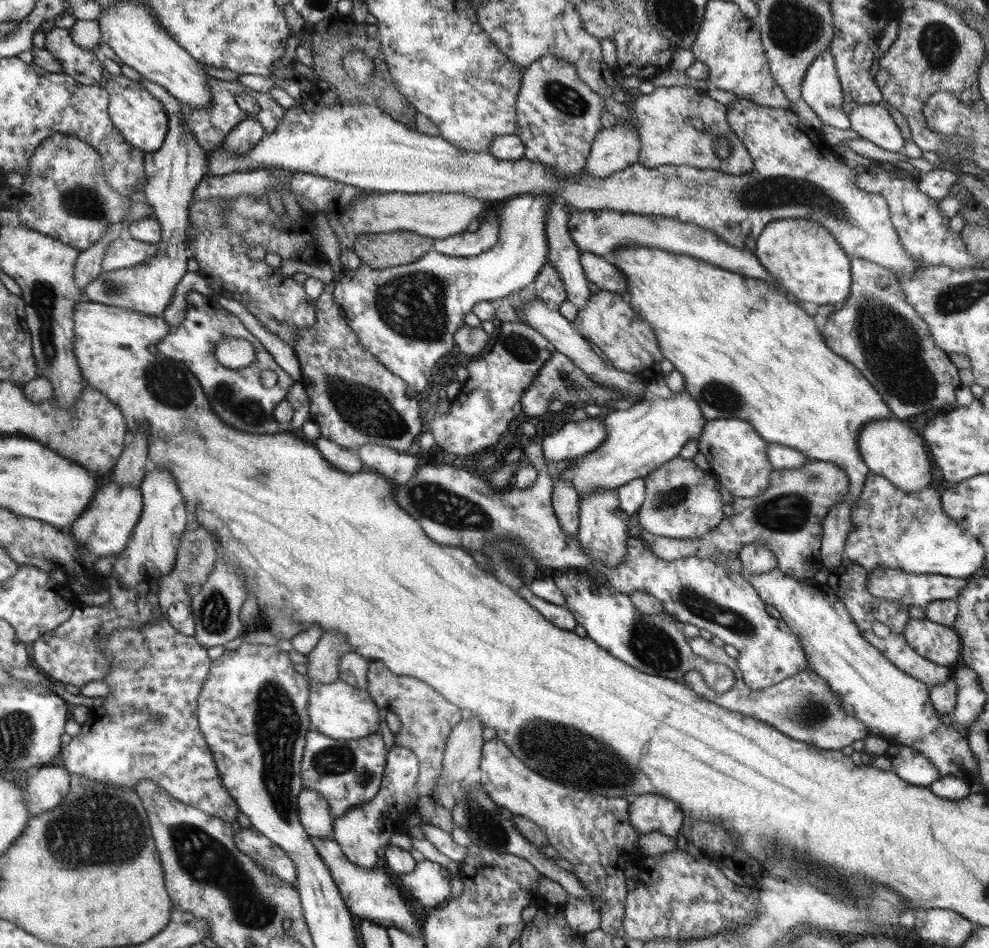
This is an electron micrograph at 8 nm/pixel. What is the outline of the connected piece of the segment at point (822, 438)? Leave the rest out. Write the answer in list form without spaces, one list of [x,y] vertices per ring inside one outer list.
[[[622,245],[616,248],[608,259],[616,268],[620,269],[620,273],[624,273],[626,281],[628,281],[628,290],[626,290],[624,300],[627,300],[634,311],[638,312],[638,317],[644,319],[652,331],[654,331],[660,352],[666,360],[670,360],[674,368],[684,377],[684,391],[692,395],[699,404],[702,416],[705,420],[737,418],[749,422],[755,431],[768,443],[776,443],[797,451],[803,452],[804,456],[810,460],[826,461],[839,466],[849,478],[849,491],[846,498],[853,503],[857,501],[858,495],[865,486],[866,477],[871,470],[865,465],[860,456],[857,436],[864,424],[871,420],[887,419],[895,417],[888,408],[888,405],[882,400],[880,393],[874,389],[874,386],[860,374],[860,371],[847,360],[842,360],[840,356],[836,356],[828,345],[824,342],[821,331],[814,323],[814,318],[805,312],[795,300],[791,300],[786,292],[780,292],[778,288],[774,288],[772,284],[766,284],[764,280],[754,280],[754,278],[746,278],[740,276],[736,272],[728,272],[715,265],[708,264],[706,261],[691,258],[681,254],[674,254],[659,249],[649,249],[640,245]]]

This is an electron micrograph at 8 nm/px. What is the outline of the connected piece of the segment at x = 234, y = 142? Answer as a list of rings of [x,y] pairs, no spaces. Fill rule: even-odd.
[[[248,119],[240,123],[226,139],[223,140],[222,148],[226,148],[231,154],[247,154],[254,148],[266,134],[266,129],[258,120]]]

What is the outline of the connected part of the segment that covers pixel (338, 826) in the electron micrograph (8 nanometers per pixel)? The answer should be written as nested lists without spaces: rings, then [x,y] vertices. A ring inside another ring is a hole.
[[[394,745],[388,751],[387,771],[384,772],[383,786],[376,798],[371,803],[360,804],[360,808],[352,808],[346,815],[336,817],[333,839],[339,841],[346,855],[360,868],[376,868],[376,852],[391,844],[393,834],[406,832],[403,826],[406,808],[415,807],[420,798],[415,785],[419,778],[419,768],[419,758],[415,752]]]

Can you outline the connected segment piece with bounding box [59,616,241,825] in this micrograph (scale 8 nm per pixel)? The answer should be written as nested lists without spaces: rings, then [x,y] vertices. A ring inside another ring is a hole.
[[[164,616],[153,620],[151,623],[143,624],[143,626],[117,628],[105,640],[100,640],[100,648],[105,654],[105,657],[108,657],[113,662],[113,666],[107,672],[106,678],[102,680],[109,686],[110,693],[104,697],[106,699],[104,707],[92,707],[89,709],[89,723],[86,729],[78,733],[78,736],[72,738],[69,744],[62,746],[62,755],[59,763],[68,770],[70,775],[80,775],[94,782],[109,782],[122,788],[134,789],[141,780],[155,781],[156,784],[160,785],[160,788],[166,789],[172,797],[184,802],[184,804],[195,806],[195,808],[202,809],[204,813],[212,814],[236,825],[237,814],[241,810],[236,805],[235,798],[228,793],[227,787],[223,784],[221,779],[222,774],[218,773],[218,768],[214,763],[214,756],[207,746],[202,732],[200,732],[200,726],[196,716],[197,698],[202,690],[204,680],[208,676],[210,665],[214,662],[207,652],[207,648],[204,648],[195,637],[186,636],[184,633],[181,633]]]

